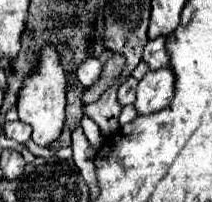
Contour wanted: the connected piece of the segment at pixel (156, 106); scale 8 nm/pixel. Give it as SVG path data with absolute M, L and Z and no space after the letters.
M170 66L162 70L150 70L138 82L134 108L138 116L148 116L166 108L172 98L174 98L174 74Z

